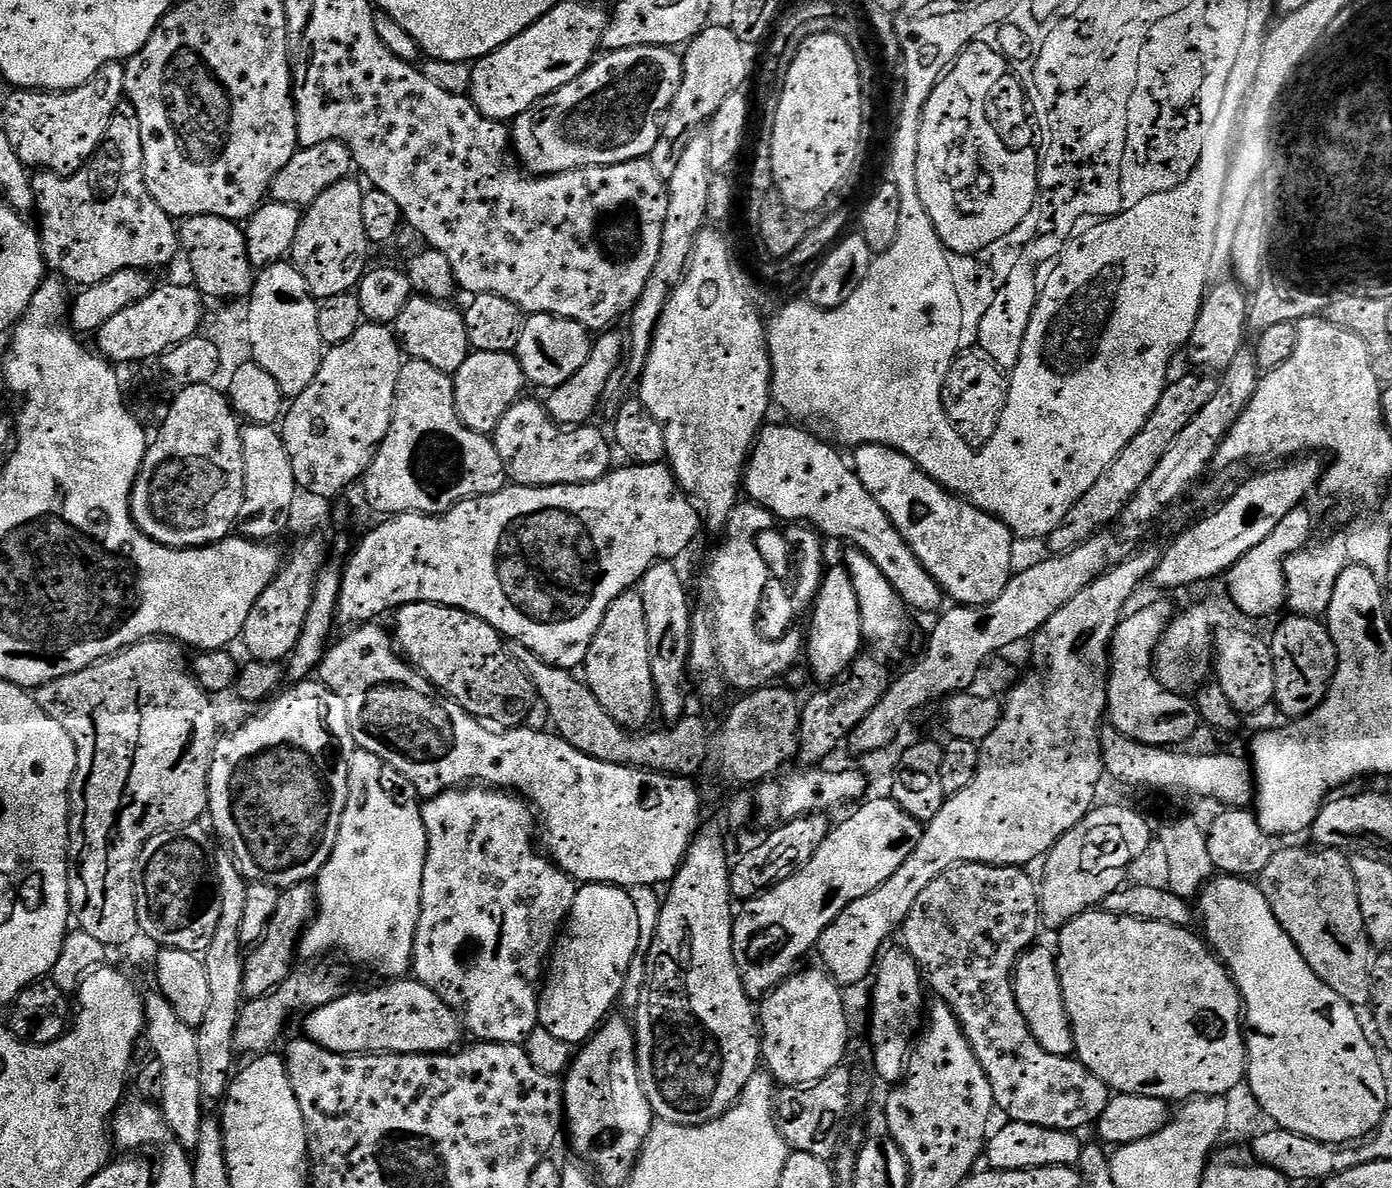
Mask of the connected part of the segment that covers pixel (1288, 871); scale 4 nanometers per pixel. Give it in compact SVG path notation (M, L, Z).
M1277 847L1270 862L1266 862L1266 870L1259 874L1260 893L1270 902L1274 918L1278 918L1282 930L1290 934L1310 970L1314 970L1334 994L1342 994L1348 1004L1360 1010L1372 999L1370 965L1374 948L1362 922L1352 861L1335 848L1312 848Z

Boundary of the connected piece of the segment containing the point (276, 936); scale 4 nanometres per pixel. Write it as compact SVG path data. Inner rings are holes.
M315 883L295 884L281 891L278 906L266 926L264 936L251 949L252 952L243 957L244 983L243 995L248 1000L264 996L275 990L278 985L294 970L298 960L300 938L308 927L313 915L316 902Z

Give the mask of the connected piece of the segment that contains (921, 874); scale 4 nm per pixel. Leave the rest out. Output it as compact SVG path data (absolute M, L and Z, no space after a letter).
M1163 543L1148 544L1141 552L1136 552L1133 556L1131 553L1127 558L1121 560L1116 567L1109 568L1103 576L1098 577L1094 582L1090 582L1090 586L1086 586L1086 590L1082 590L1082 594L1074 594L1074 598L1070 598L1070 602L1066 602L1066 606L1062 606L1062 610L1058 610L1058 614L1054 614L1054 618L1050 618L1050 622L1046 622L1046 626L1038 629L1036 635L1030 641L1033 672L1026 673L1020 681L1017 679L1011 685L1011 687L1013 686L1012 693L1009 694L1008 700L1006 699L1004 713L994 730L994 734L990 734L990 738L986 738L980 744L978 774L974 774L974 782L970 782L970 786L966 786L966 790L958 790L958 794L954 794L945 799L942 810L938 810L938 815L923 825L924 833L918 842L917 848L914 849L914 854L910 854L910 858L906 858L906 862L902 862L902 866L898 866L898 871L895 874L890 874L890 878L886 878L886 882L882 882L882 886L878 886L878 890L870 890L870 894L866 894L866 898L858 898L858 902L850 902L850 906L846 906L846 910L842 910L842 914L838 914L838 918L834 918L834 922L822 934L818 945L818 953L820 952L821 960L819 960L819 963L827 969L837 984L841 986L860 984L864 979L867 981L873 975L878 963L878 957L881 955L885 945L889 943L887 940L895 932L897 935L898 929L903 925L906 914L910 914L910 906L914 906L918 894L922 894L922 890L926 890L926 886L930 886L930 882L934 882L934 878L938 878L938 874L950 870L950 866L954 866L955 864L1010 864L1013 866L1028 866L1031 860L1038 859L1037 861L1039 861L1041 858L1047 857L1048 851L1067 832L1074 830L1074 826L1078 826L1078 822L1082 822L1082 818L1086 813L1092 811L1094 805L1097 803L1096 787L1100 784L1100 776L1103 777L1105 775L1104 759L1100 757L1100 730L1105 723L1108 710L1108 665L1110 663L1112 639L1116 633L1116 628L1125 615L1126 609L1129 607L1127 604L1131 602L1132 595L1139 590L1140 583L1143 580L1147 581L1151 577L1153 570L1158 566L1158 562L1164 554L1164 550L1165 545Z

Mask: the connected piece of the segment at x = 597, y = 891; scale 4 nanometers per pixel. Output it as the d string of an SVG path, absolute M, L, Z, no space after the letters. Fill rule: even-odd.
M585 884L576 889L576 897L566 921L568 937L565 940L564 937L557 939L546 968L546 975L542 980L542 987L539 989L539 1027L545 1028L550 1034L554 1034L555 1038L560 1038L568 1045L583 1045L584 1041L604 1023L613 1011L612 1003L619 998L620 991L624 988L624 979L632 968L632 959L635 958L636 951L639 948L641 951L640 912L628 896L631 895L625 889L615 888L612 884Z

